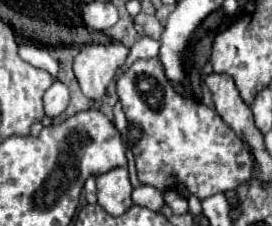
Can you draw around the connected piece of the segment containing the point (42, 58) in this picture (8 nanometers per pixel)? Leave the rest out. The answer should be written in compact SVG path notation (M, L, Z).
M19 43L19 57L21 57L23 61L31 63L33 67L45 69L45 71L49 71L53 77L57 77L59 65L57 65L57 61L47 53L45 47L37 47L37 45L31 45L31 43Z

